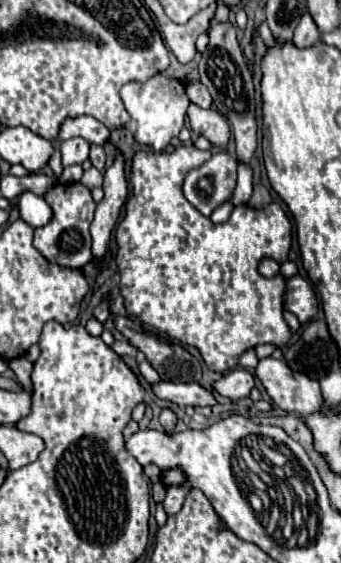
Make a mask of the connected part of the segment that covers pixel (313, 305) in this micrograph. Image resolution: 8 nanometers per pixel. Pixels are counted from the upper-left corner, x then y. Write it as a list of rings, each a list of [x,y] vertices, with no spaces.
[[[295,274],[287,280],[285,310],[295,314],[301,324],[307,324],[318,311],[316,292],[313,292],[311,284],[307,280],[303,280],[299,274]]]

